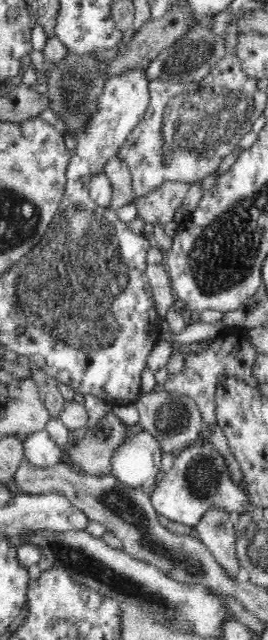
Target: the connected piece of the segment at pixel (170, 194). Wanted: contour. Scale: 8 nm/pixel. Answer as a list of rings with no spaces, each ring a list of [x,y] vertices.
[[[164,181],[157,189],[134,199],[137,215],[145,223],[172,221],[175,211],[181,207],[187,191],[189,191],[187,183]]]

